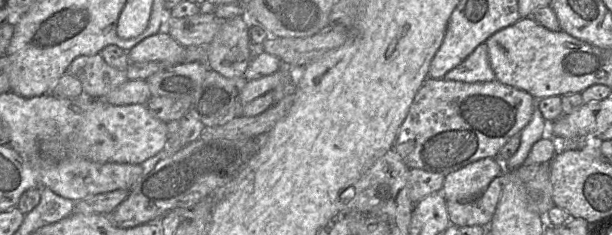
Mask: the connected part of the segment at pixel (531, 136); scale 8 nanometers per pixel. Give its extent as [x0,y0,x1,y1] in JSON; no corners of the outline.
[505,100,548,171]

